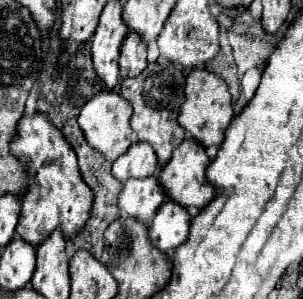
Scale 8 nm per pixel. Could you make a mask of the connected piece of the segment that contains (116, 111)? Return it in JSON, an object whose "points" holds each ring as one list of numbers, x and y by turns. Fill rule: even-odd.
{"points":[[101,90,99,94,95,94,81,108,81,114,79,114,79,126,81,126,89,146,95,148,97,152,101,152,111,162,115,162,121,154,125,154,127,148,135,142,135,132,129,126,131,112,133,112,131,102,125,100,117,90]]}

